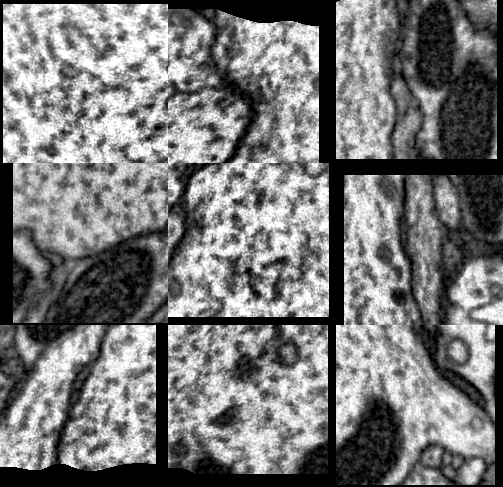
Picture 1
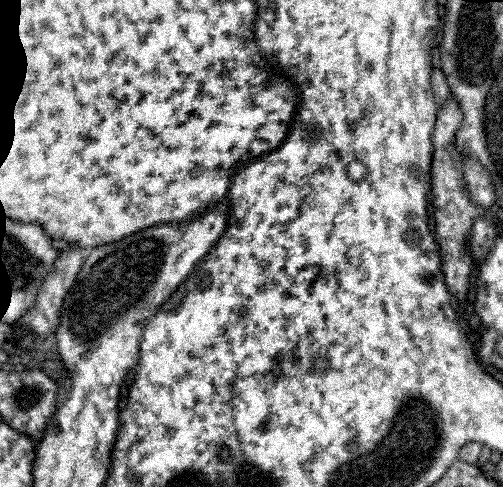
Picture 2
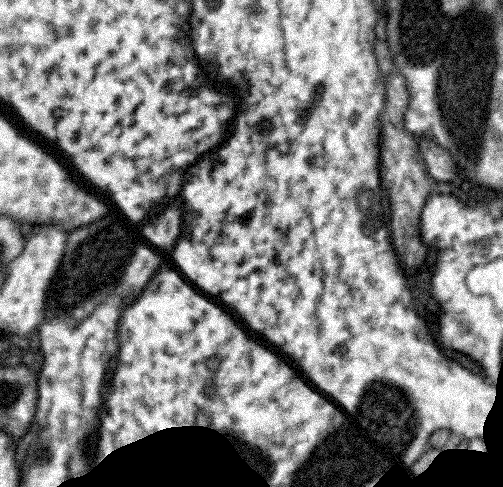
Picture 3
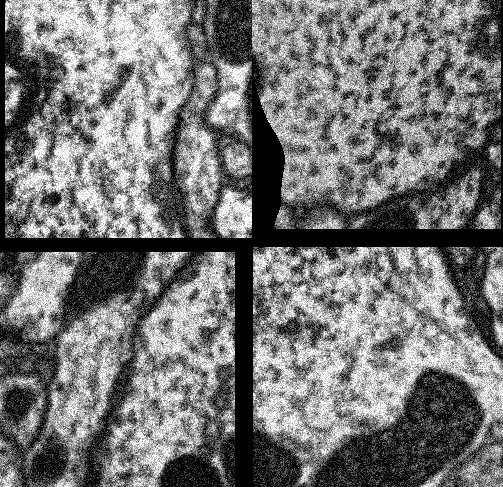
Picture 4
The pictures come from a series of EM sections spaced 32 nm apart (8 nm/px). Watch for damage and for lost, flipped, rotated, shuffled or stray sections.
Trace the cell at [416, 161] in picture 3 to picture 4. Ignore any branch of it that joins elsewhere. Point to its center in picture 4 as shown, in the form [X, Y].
[198, 174]

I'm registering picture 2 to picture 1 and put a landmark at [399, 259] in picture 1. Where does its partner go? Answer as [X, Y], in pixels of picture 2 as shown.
[428, 242]

